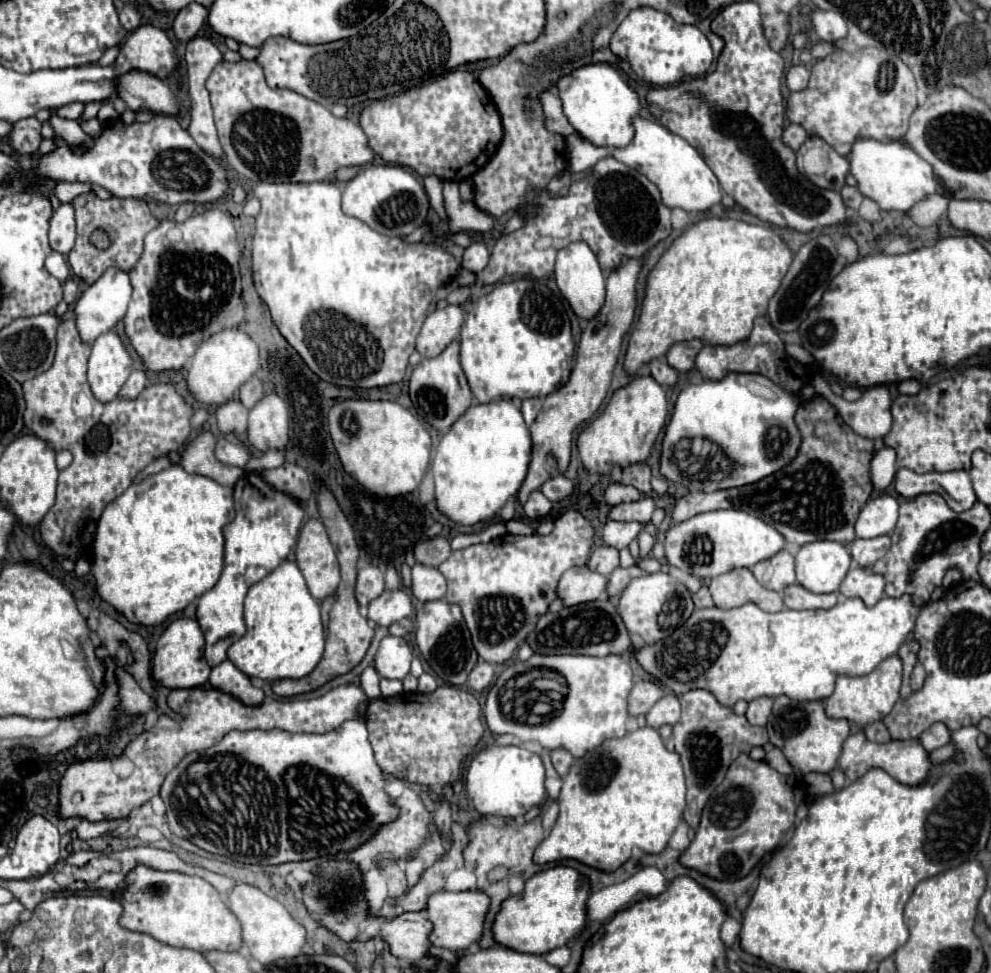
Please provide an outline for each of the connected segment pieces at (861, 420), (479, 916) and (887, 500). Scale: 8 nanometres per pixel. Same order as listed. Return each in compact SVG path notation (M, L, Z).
M813 377L811 385L819 395L823 395L831 405L835 405L837 413L843 417L855 433L867 439L885 437L891 431L891 391L885 385L875 385L867 389L859 401L845 401L835 395L823 377Z
M437 891L429 897L429 919L435 925L433 933L431 933L431 943L435 947L445 947L451 951L465 951L471 943L477 943L483 935L483 923L485 923L485 915L489 911L489 903L491 899L483 893L483 891L459 891L459 893L451 893L451 891Z
M883 493L865 503L861 509L857 523L855 523L855 533L861 539L873 539L879 535L889 535L895 529L899 515L899 503L895 497Z

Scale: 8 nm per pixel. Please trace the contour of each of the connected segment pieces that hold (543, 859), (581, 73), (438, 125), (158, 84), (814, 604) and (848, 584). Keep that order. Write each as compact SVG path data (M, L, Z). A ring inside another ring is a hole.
M649 725L633 731L633 733L627 733L625 737L621 739L607 739L601 747L589 751L585 757L577 759L571 767L571 771L563 777L563 789L561 789L561 795L557 799L559 803L559 817L557 817L557 823L555 827L551 829L549 837L543 839L543 843L535 849L535 857L533 861L543 865L543 863L551 863L551 861L561 861L561 859L577 859L589 867L595 867L599 871L615 871L619 869L633 853L633 849L641 849L645 853L661 853L665 847L667 847L667 841L671 839L675 827L679 825L681 821L681 815L683 815L683 809L685 809L685 773L683 773L683 765L679 761L679 753L675 751L669 751L665 745L663 745L663 739L659 735L657 729L651 729Z
M597 63L579 67L575 69L575 73L569 73L567 77L561 77L557 81L557 91L565 117L581 137L589 139L595 145L607 147L625 147L631 143L635 135L631 117L639 115L641 111L639 97L611 65Z
M451 71L429 85L373 101L363 109L359 125L369 139L369 147L385 163L411 167L421 177L437 167L441 147L437 133L443 131L443 181L457 183L479 171L495 155L503 137L497 107L491 105L483 85L467 71Z
M123 73L119 77L119 97L129 109L151 109L153 113L173 115L179 111L173 91L151 73Z
M793 583L785 589L785 607L789 607L789 609L829 609L837 601L839 599L835 593L817 595L797 583Z
M851 569L845 577L845 581L841 583L839 589L845 597L859 597L865 601L867 607L875 605L885 591L885 581L883 577L879 577L879 573L873 573L869 569Z

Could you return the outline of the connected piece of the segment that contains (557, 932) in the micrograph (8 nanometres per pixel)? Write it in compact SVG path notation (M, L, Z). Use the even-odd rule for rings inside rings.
M551 867L539 871L525 883L521 895L511 895L495 917L493 933L499 945L519 949L521 953L545 955L551 949L563 947L569 939L585 929L587 899L591 895L591 883L585 875L571 867Z

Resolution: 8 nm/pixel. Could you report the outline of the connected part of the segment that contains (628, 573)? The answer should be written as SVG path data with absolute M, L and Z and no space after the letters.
M633 565L633 567L627 567L627 569L623 569L623 567L617 567L611 575L609 575L609 585L607 585L607 595L609 597L615 597L615 595L621 595L621 591L629 585L629 581L631 579L635 579L635 577L643 577L643 575L647 575L641 567L637 567L637 565Z

